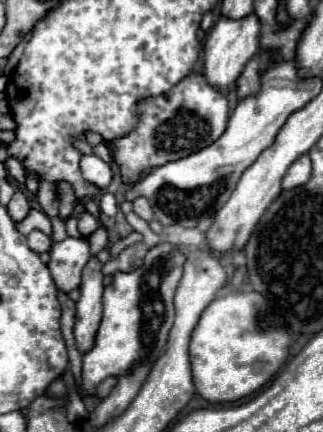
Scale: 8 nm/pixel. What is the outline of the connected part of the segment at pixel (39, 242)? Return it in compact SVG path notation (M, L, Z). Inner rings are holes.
M33 230L29 236L27 236L27 244L29 244L29 248L33 250L33 252L37 252L37 254L43 254L43 252L49 252L51 250L51 238L47 236L47 234L43 234L43 232L39 232L39 230Z

